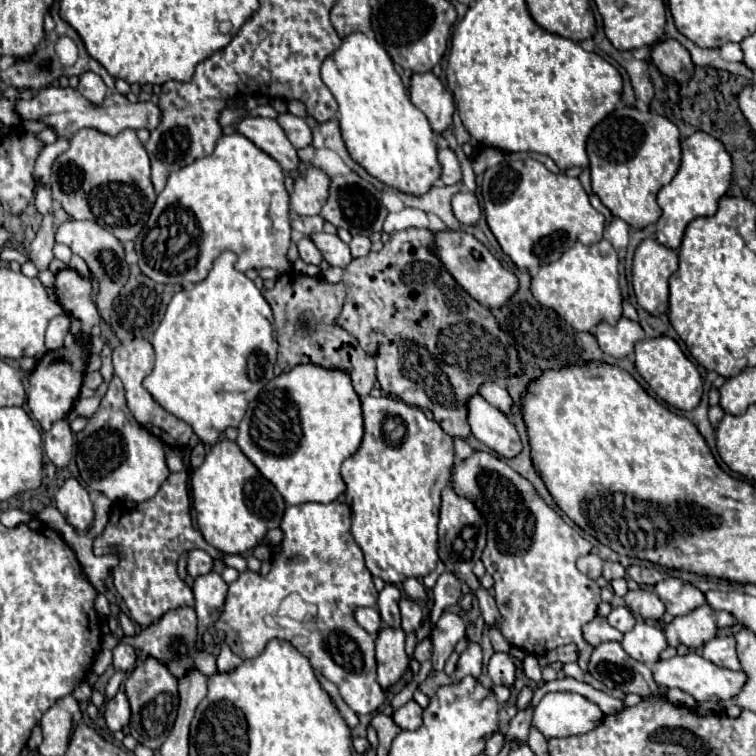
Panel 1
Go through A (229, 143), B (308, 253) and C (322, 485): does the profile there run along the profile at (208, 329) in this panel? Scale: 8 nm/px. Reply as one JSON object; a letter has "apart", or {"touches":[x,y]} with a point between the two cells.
{"A":{"touches":[212,266]},"B":"apart","C":{"touches":[252,400]}}

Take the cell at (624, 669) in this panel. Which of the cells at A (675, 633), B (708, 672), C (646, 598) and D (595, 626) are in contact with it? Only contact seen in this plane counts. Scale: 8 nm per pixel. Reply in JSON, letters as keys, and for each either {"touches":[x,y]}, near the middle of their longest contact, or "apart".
{"A":"apart","B":{"touches":[654,680]},"C":"apart","D":{"touches":[606,642]}}

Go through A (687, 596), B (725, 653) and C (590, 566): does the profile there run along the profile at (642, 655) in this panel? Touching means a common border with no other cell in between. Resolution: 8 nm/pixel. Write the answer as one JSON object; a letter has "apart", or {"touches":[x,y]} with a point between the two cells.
{"A":"apart","B":"apart","C":"apart"}

